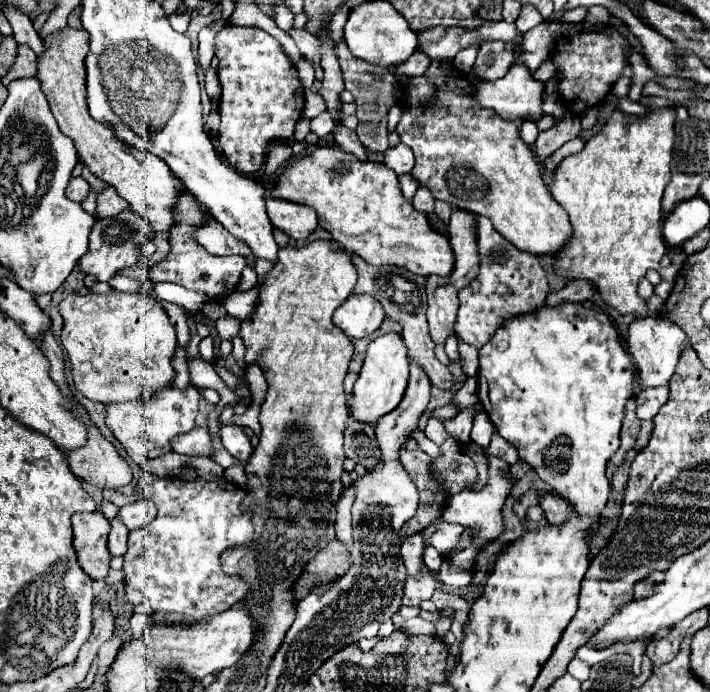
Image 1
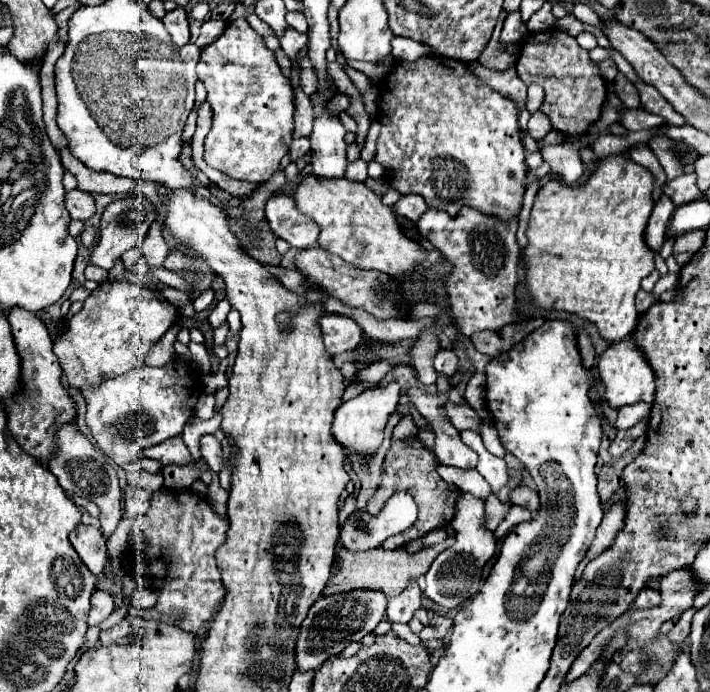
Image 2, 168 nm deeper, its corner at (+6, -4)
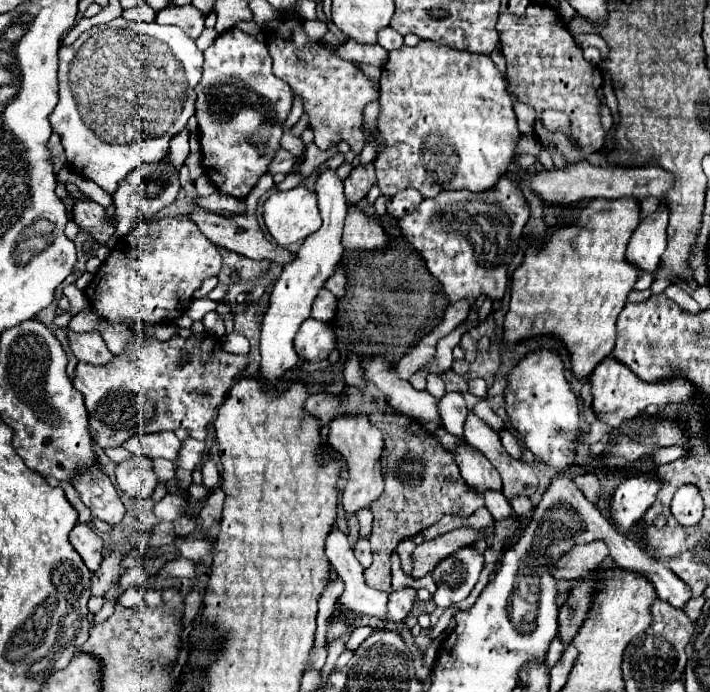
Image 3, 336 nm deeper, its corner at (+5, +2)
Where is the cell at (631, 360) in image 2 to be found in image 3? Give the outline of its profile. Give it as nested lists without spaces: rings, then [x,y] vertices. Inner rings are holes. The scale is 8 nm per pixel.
[[[607,357],[603,359],[593,373],[589,375],[591,383],[591,395],[593,395],[593,411],[599,415],[599,419],[609,425],[611,429],[619,427],[623,421],[635,419],[645,411],[647,405],[663,405],[663,403],[685,403],[689,395],[693,395],[693,383],[687,383],[687,379],[667,379],[661,383],[647,383],[641,381],[633,371],[629,371],[625,365],[617,363],[617,359]]]

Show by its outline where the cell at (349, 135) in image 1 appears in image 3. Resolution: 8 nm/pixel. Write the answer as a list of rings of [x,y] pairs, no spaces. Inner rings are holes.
[[[373,163],[367,165],[359,165],[351,171],[351,175],[345,179],[345,201],[347,205],[357,205],[367,191],[375,185],[377,175],[375,175],[375,167]]]

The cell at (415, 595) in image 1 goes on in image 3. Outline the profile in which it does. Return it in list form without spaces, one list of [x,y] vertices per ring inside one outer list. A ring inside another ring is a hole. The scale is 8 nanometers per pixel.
[[[411,587],[393,591],[389,595],[389,603],[387,603],[387,621],[403,621],[407,617],[407,613],[411,611],[415,597],[417,597],[417,591]]]

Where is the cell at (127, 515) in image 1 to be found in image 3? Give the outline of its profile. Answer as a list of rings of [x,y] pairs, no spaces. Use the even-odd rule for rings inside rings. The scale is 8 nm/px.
[[[135,455],[115,469],[117,485],[129,497],[151,497],[157,487],[157,475],[153,473],[153,461],[147,455]]]

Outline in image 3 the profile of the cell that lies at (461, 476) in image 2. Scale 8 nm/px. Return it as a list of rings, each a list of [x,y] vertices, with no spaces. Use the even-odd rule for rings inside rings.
[[[485,491],[483,497],[485,497],[485,507],[491,511],[495,521],[511,519],[513,517],[513,509],[511,509],[511,505],[509,505],[509,501],[507,501],[507,497],[503,493]]]

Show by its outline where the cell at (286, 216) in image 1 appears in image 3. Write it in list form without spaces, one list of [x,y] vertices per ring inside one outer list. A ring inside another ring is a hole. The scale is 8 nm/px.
[[[305,185],[293,187],[289,191],[273,191],[267,197],[265,205],[263,205],[263,219],[265,219],[265,225],[267,225],[269,233],[271,233],[271,237],[281,247],[287,247],[291,243],[303,241],[305,237],[309,237],[311,233],[315,233],[321,227],[317,195],[313,195],[313,191],[307,189]]]

